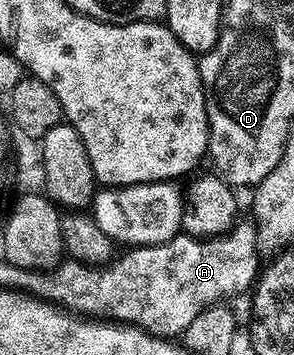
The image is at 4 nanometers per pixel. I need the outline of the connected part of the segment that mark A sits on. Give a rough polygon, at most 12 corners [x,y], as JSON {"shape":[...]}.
{"shape":[[256,226],[63,258],[35,296],[175,337],[260,271]]}

